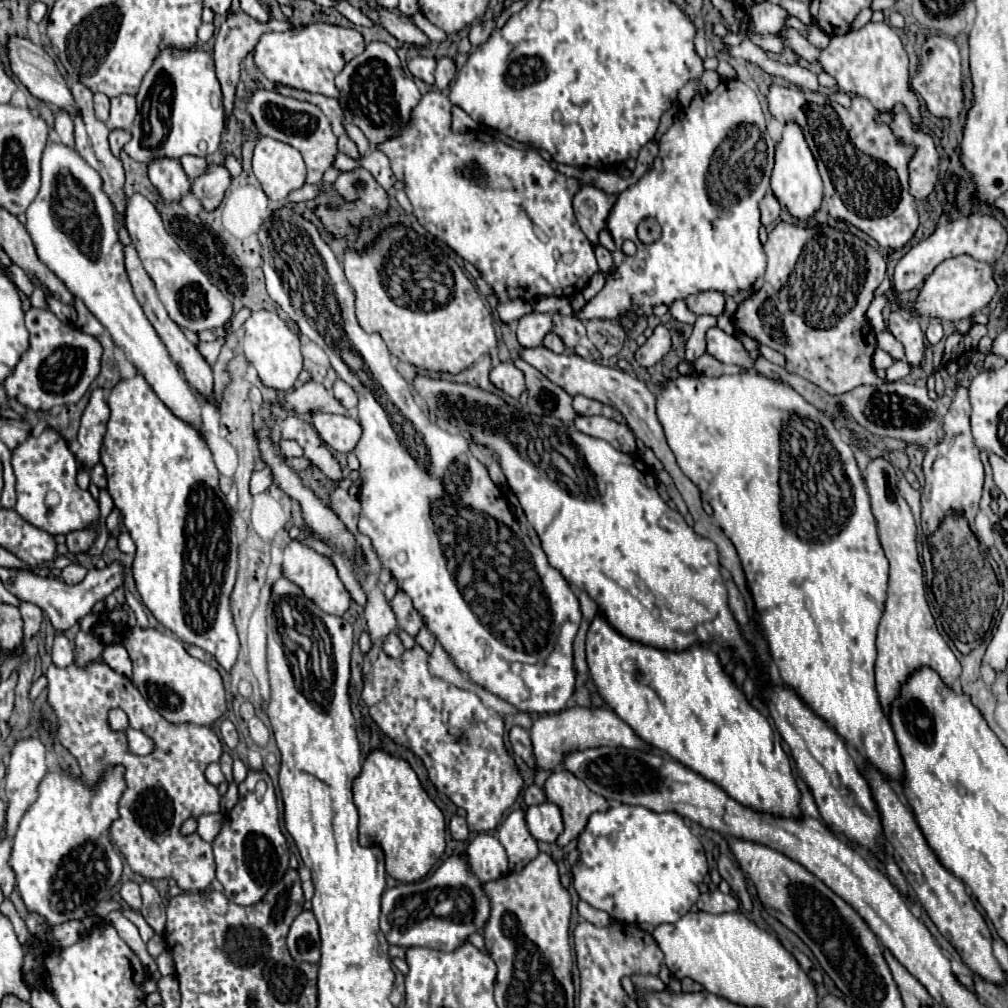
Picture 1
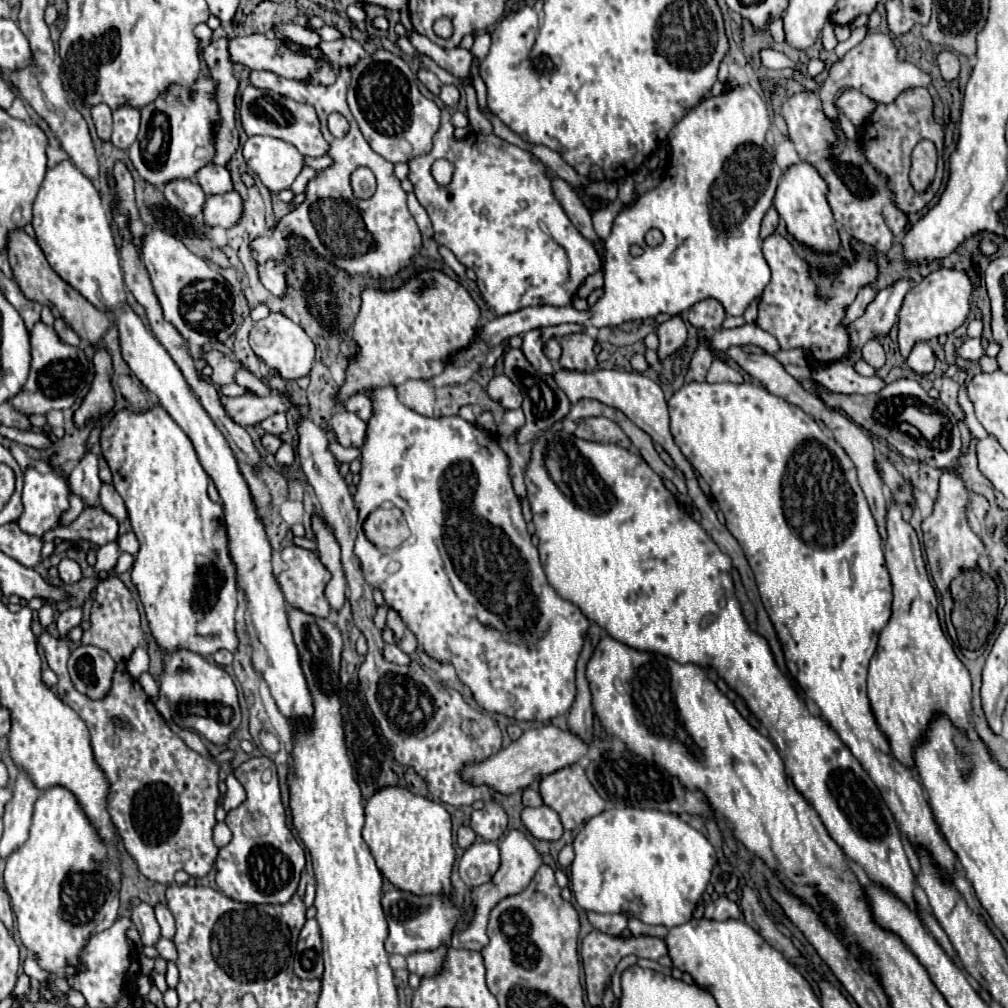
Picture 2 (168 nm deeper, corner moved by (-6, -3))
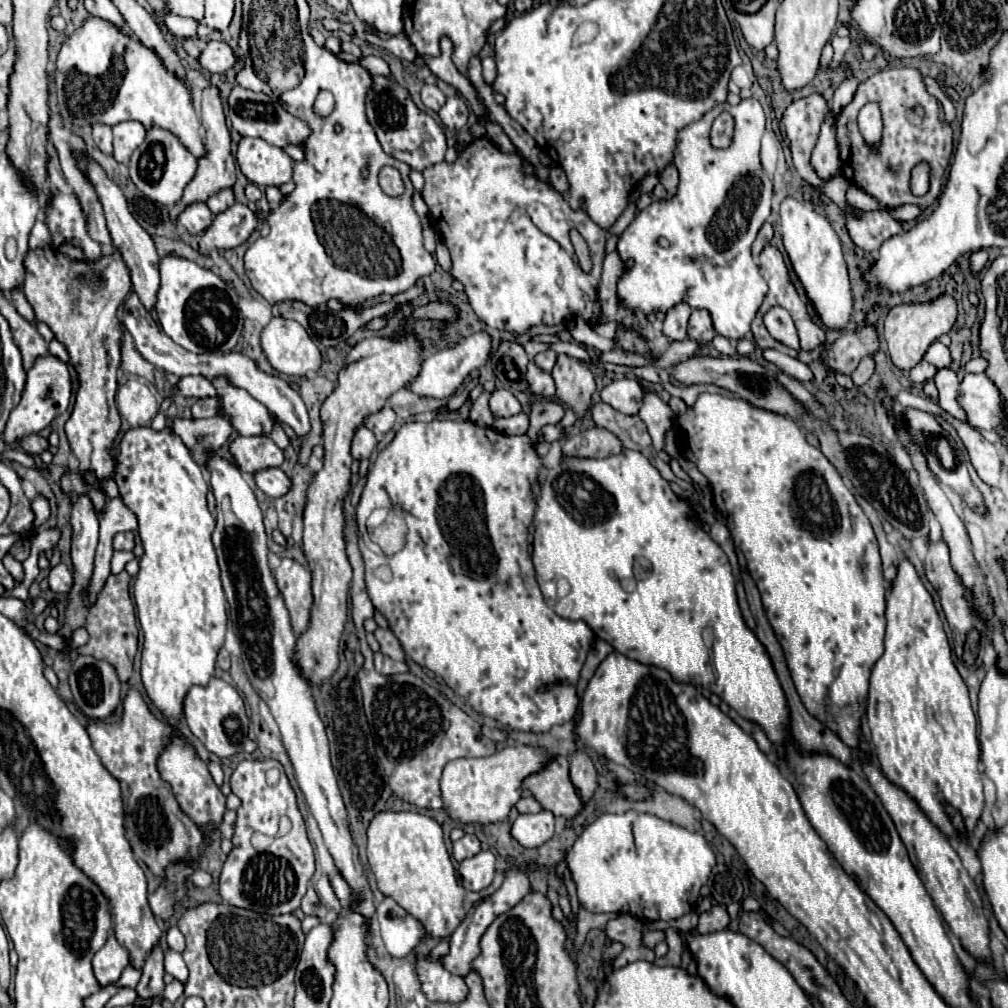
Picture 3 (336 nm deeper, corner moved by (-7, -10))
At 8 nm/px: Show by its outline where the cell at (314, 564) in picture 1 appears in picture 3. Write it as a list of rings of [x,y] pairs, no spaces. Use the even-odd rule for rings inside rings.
[[[281,558],[281,564],[275,570],[275,580],[291,614],[293,632],[299,636],[309,628],[309,616],[313,606],[311,572],[307,566],[299,564],[293,558]]]

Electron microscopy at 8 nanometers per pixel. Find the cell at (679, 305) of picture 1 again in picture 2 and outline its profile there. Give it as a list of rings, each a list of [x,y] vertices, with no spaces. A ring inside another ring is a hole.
[[[698,331],[698,337],[700,337],[700,347],[698,351],[694,353],[692,361],[690,361],[690,367],[688,367],[688,373],[686,373],[686,381],[688,383],[694,383],[694,381],[704,381],[710,365],[712,365],[712,355],[706,347],[706,341],[704,341],[704,333]]]

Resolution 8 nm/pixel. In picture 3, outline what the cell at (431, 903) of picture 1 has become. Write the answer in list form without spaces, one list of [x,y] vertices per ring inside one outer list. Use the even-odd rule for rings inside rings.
[[[385,898],[377,906],[377,920],[385,948],[393,958],[407,958],[425,938],[423,924],[393,898]]]

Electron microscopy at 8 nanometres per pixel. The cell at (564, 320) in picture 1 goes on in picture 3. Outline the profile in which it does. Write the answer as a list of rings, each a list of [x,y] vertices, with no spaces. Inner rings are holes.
[[[559,354],[551,376],[557,384],[557,398],[575,410],[577,414],[575,426],[579,426],[581,416],[585,414],[591,402],[591,394],[595,392],[595,376],[591,372],[591,366],[585,364],[583,360]]]

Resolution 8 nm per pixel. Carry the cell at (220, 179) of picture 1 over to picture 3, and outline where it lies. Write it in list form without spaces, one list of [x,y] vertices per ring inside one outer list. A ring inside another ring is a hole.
[[[235,202],[225,212],[219,212],[213,218],[213,224],[203,232],[199,250],[227,250],[243,244],[257,226],[257,216],[245,204]]]

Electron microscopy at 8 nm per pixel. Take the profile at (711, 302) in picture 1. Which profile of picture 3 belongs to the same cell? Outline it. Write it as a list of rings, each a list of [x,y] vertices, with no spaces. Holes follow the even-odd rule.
[[[693,310],[691,318],[689,318],[687,334],[689,334],[689,338],[699,340],[699,342],[711,342],[717,336],[711,314],[705,310]]]

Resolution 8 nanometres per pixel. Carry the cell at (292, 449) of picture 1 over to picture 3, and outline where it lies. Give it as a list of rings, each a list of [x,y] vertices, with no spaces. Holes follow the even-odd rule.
[[[239,436],[231,442],[231,454],[241,472],[257,472],[269,466],[281,466],[283,452],[269,436]]]

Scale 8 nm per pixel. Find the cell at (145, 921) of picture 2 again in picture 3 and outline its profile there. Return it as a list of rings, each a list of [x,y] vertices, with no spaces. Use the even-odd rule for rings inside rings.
[[[157,944],[145,960],[143,976],[135,988],[137,994],[141,998],[151,998],[151,996],[161,994],[165,988],[163,974],[165,974],[165,970],[163,970],[163,948],[161,948],[161,944]]]

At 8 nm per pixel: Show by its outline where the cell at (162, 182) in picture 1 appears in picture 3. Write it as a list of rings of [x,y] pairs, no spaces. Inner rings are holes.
[[[193,202],[179,214],[177,220],[187,228],[189,234],[201,234],[213,222],[213,214],[205,202]]]

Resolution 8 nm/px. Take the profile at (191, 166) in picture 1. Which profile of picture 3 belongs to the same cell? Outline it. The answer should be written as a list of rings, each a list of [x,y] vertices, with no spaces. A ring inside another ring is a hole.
[[[223,188],[221,192],[213,194],[209,200],[207,200],[207,206],[213,214],[219,214],[223,212],[225,208],[229,208],[231,204],[235,202],[235,196],[233,196],[233,188]]]

